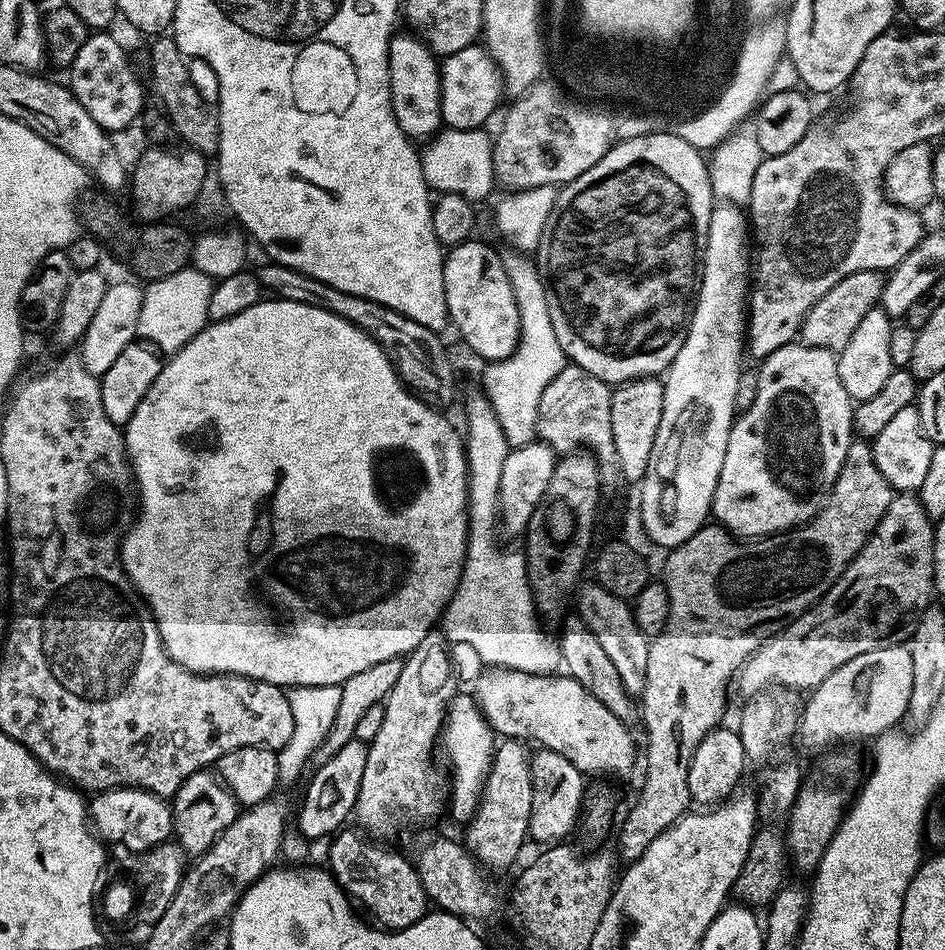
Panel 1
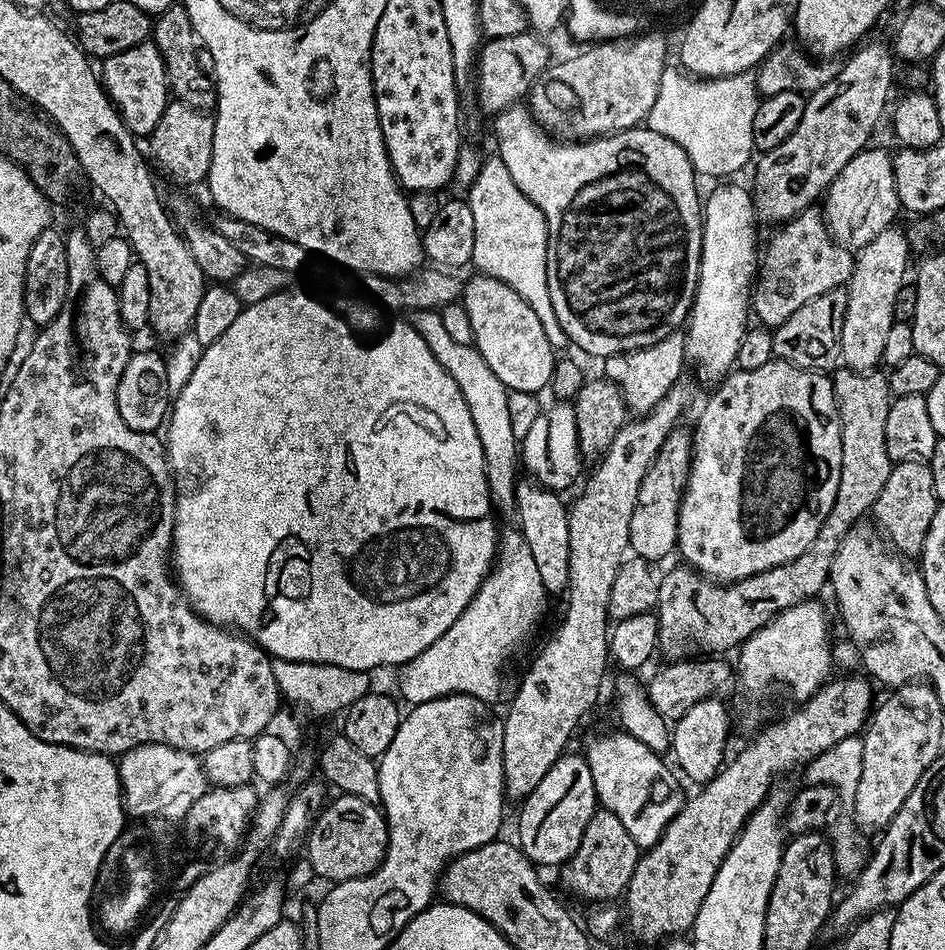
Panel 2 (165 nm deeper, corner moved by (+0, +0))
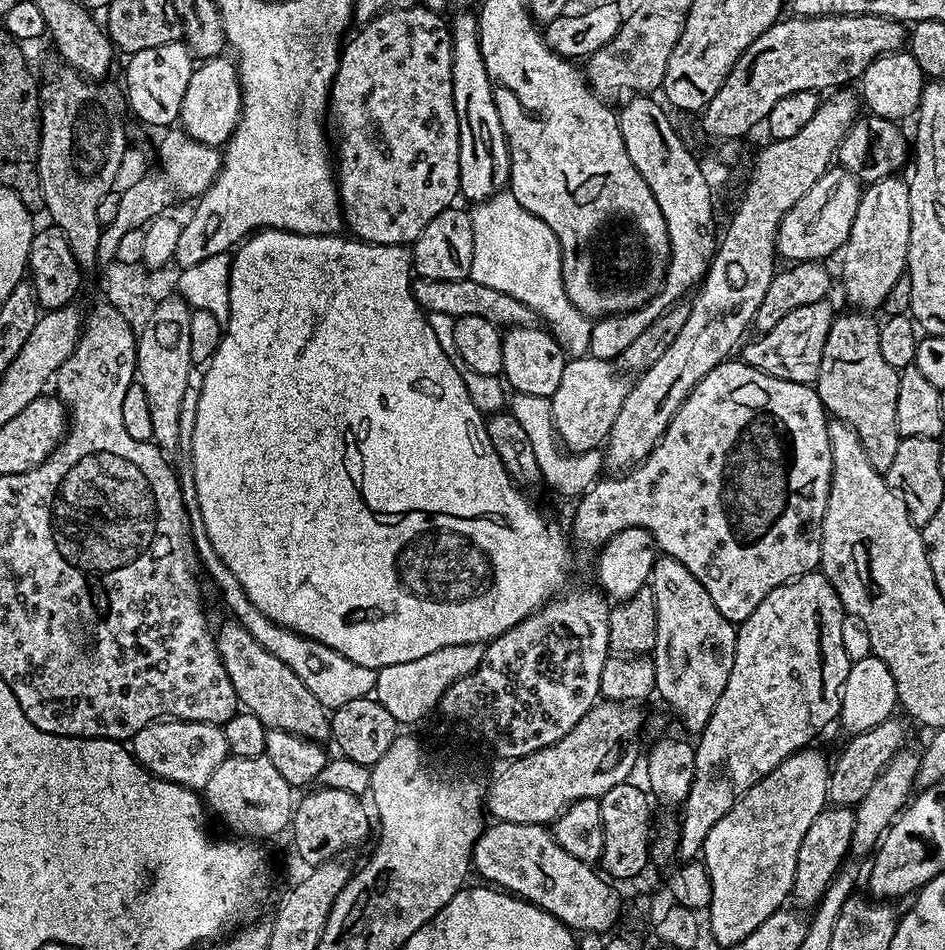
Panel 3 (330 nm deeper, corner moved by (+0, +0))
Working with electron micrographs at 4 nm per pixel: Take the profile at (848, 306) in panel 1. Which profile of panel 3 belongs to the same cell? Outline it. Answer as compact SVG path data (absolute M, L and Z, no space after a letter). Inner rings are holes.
M823 299L790 310L790 314L786 314L786 318L782 318L774 330L759 333L755 337L757 340L749 339L739 349L739 359L754 370L762 370L762 374L770 374L786 382L815 385L822 366L822 350L826 350L826 336L830 334L834 319L834 311L828 303L827 299Z

